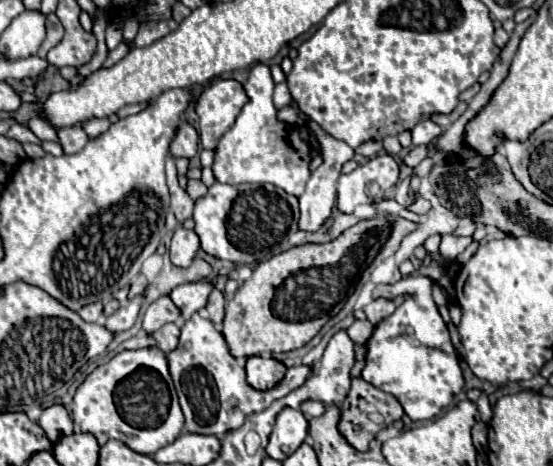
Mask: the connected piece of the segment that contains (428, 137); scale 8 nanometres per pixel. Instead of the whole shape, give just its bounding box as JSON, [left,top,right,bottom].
[412,119,442,145]

